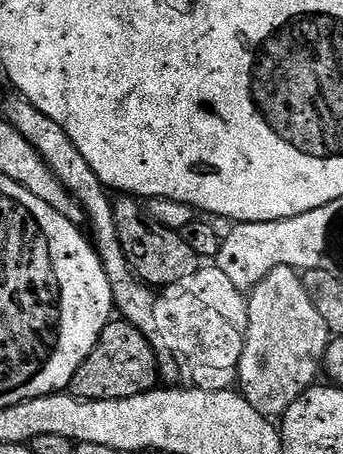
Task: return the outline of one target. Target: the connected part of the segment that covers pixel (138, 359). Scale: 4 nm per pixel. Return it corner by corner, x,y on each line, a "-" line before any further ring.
110,320
99,336
96,348
85,357
83,364
79,364
69,385
68,393
83,400
123,400
131,396
146,394
154,389
159,382
159,354
153,351
153,346
149,342
152,342
150,335
144,334
130,322

